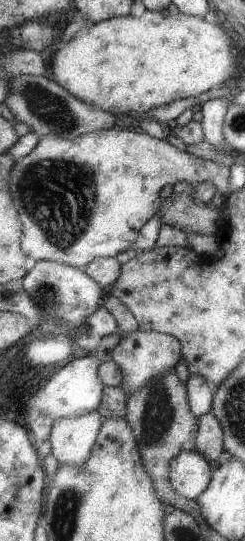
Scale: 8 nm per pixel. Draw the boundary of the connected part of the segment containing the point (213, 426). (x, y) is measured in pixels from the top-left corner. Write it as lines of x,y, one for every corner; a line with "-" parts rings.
204,412
200,417
197,435
195,436
195,449
206,460
219,460
222,448
223,432
215,415

